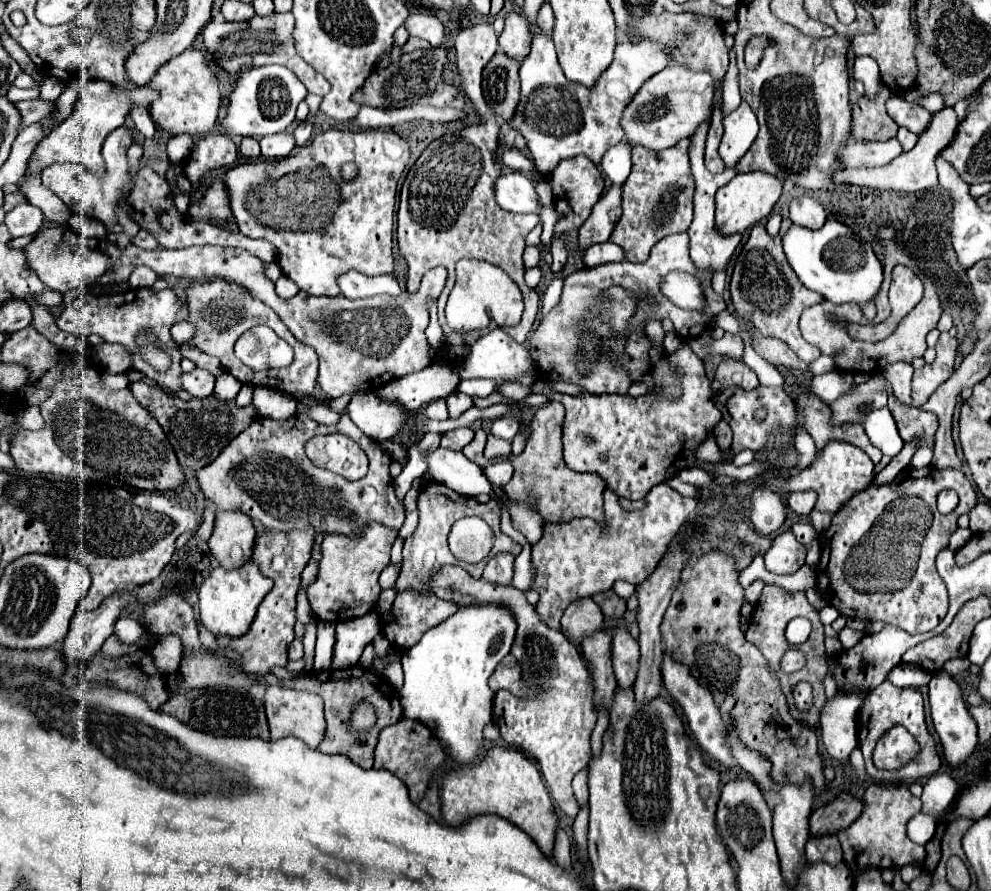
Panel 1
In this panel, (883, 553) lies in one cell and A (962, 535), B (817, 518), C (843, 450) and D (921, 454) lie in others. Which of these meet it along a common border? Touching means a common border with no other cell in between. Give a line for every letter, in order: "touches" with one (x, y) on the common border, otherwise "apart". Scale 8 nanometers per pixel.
A: touches (950, 536)
B: touches (829, 526)
C: touches (851, 498)
D: touches (919, 468)

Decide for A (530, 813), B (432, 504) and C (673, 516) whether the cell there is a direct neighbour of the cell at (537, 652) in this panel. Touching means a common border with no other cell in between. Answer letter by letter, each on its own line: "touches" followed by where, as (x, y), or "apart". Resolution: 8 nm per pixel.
A: touches (538, 771)
B: touches (452, 564)
C: touches (544, 620)

